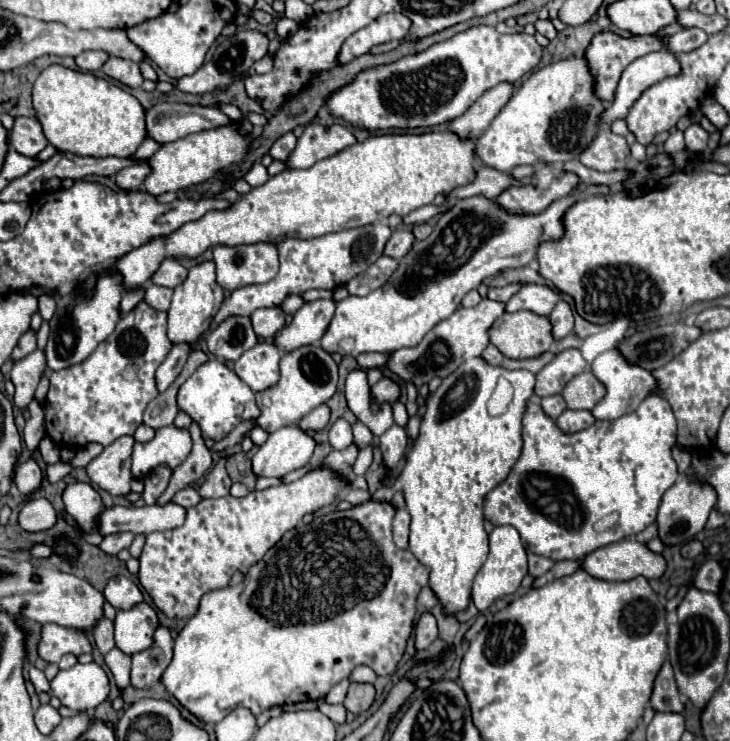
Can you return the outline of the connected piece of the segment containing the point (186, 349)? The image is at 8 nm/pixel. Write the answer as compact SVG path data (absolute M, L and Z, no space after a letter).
M174 345L172 347L168 357L156 369L156 387L158 387L158 391L168 389L170 383L180 375L190 351L192 351L192 345Z

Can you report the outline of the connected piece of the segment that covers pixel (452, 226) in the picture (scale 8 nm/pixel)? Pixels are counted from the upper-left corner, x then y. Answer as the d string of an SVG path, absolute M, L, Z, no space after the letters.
M604 185L580 187L574 197L572 195L562 197L560 201L554 201L544 213L524 215L524 217L516 217L516 215L500 209L500 205L488 201L486 197L468 197L464 201L454 201L452 211L444 213L438 219L430 237L424 241L416 241L412 245L410 253L406 253L398 261L400 263L398 269L390 275L390 279L386 281L384 287L374 289L366 297L346 297L346 299L338 301L334 319L332 319L328 331L324 333L324 337L320 339L320 347L326 349L328 353L340 353L340 355L352 355L352 357L358 357L360 353L372 353L372 351L388 353L388 351L396 351L400 347L416 347L422 341L422 337L436 323L448 319L458 309L462 297L468 291L476 289L486 277L496 275L498 271L504 271L504 269L528 265L536 257L536 249L542 241L560 239L564 235L562 215L574 201L584 199L588 195L600 195L600 193L608 193L608 187L604 187Z

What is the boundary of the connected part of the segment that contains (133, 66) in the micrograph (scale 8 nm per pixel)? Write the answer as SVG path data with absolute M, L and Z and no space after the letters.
M110 55L110 59L104 63L102 71L108 77L112 77L112 79L128 85L128 87L140 87L144 81L142 73L138 69L138 63L122 59L122 57L114 57L114 55Z

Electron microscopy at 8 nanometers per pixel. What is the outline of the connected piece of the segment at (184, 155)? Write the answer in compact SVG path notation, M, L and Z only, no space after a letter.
M210 129L166 143L150 159L152 173L144 179L144 189L152 195L162 195L166 191L180 191L190 185L204 183L216 171L232 163L238 163L248 153L248 145L250 145L250 137L240 137L236 129Z

